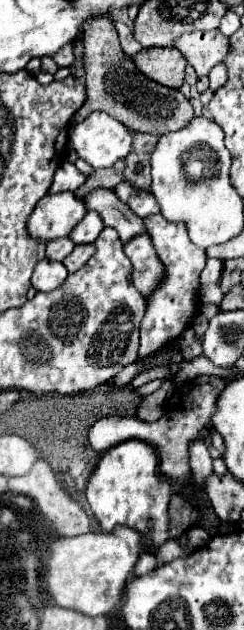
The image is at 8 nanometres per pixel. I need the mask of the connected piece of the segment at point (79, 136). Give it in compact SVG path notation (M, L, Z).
M95 111L83 123L71 129L71 141L77 155L93 169L111 167L131 153L131 133L115 117Z

